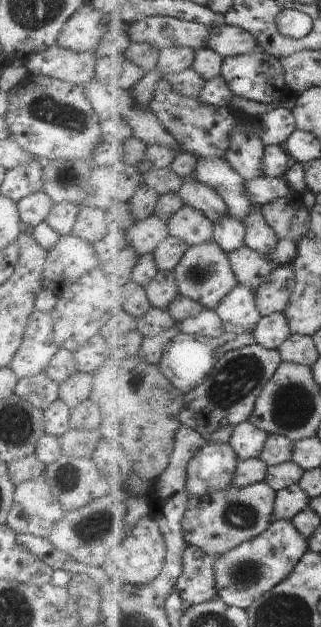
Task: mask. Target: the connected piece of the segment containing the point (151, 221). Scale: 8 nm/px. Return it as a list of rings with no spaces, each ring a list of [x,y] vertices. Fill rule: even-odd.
[[[157,213],[147,219],[135,222],[127,231],[130,246],[142,256],[155,254],[162,241],[171,236],[169,222]]]

